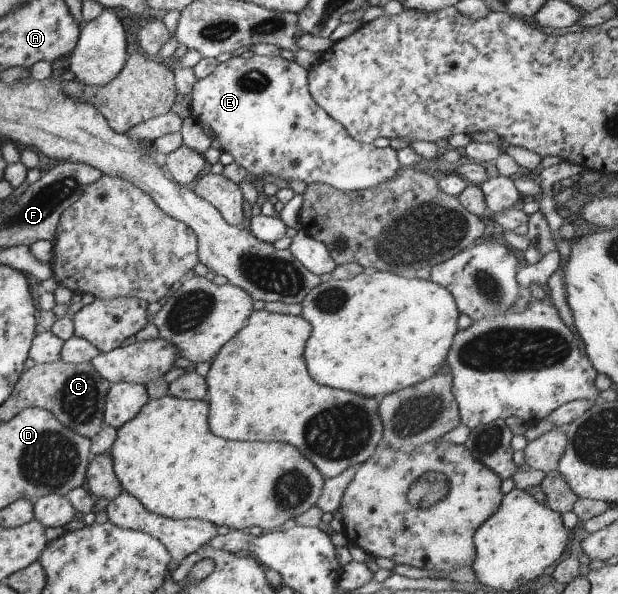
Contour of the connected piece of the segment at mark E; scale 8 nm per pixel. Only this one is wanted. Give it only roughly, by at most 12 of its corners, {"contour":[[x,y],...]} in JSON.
{"contour":[[279,55],[232,57],[192,115],[250,180],[359,191],[401,167]]}

